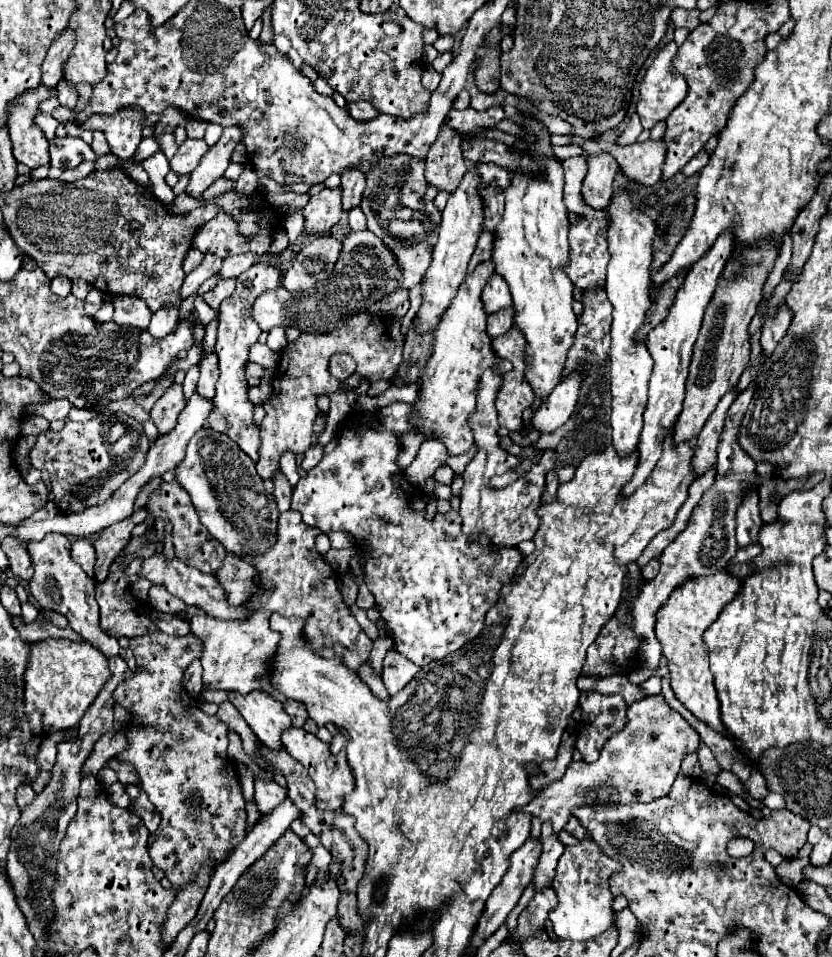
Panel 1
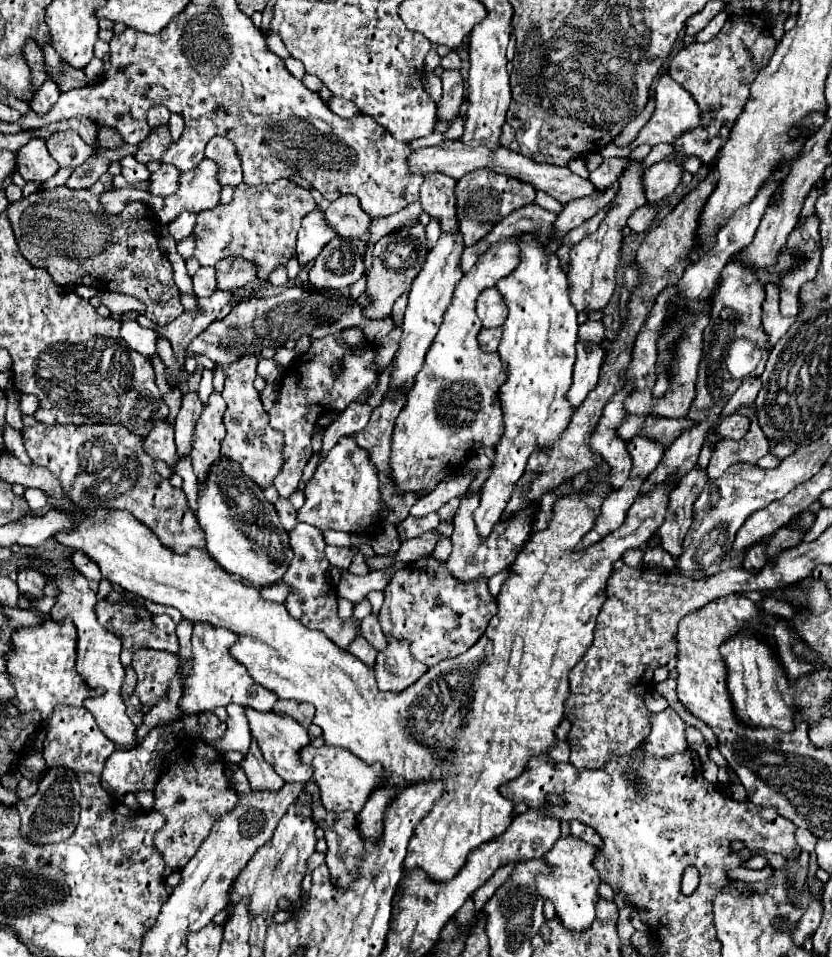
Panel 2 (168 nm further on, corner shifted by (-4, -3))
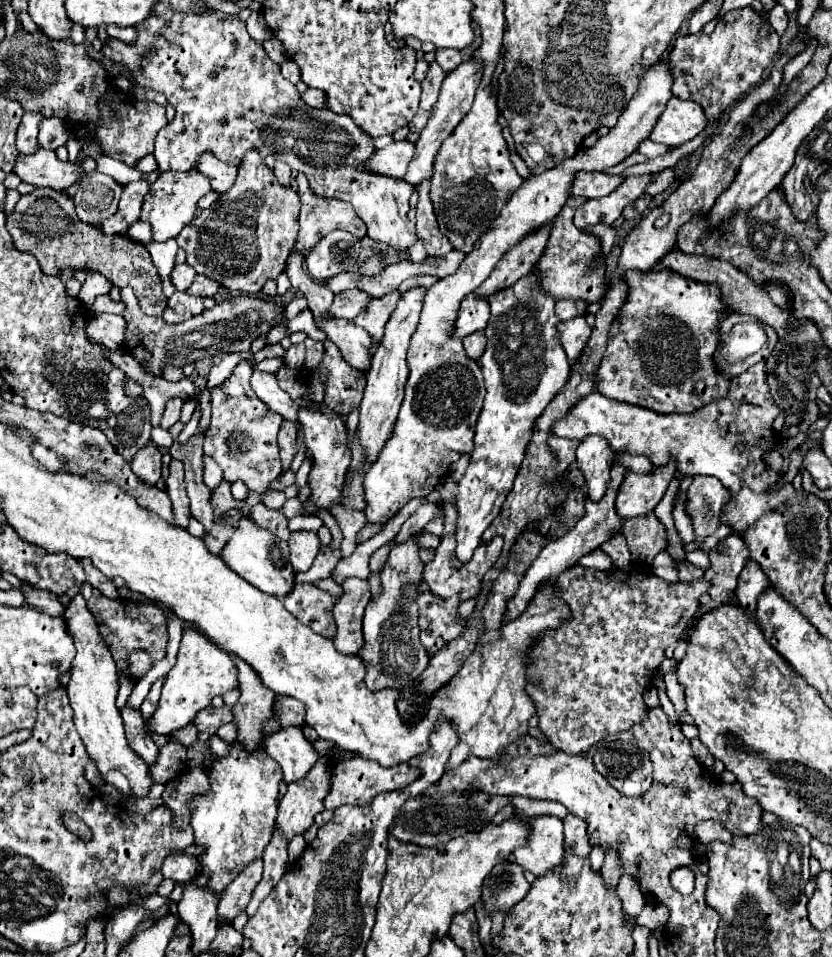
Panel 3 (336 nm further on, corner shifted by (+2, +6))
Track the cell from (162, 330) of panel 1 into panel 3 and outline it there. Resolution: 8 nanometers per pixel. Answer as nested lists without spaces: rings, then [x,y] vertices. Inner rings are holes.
[[[172,398],[172,400],[168,400],[168,402],[166,402],[166,408],[164,408],[164,414],[162,414],[162,422],[160,422],[160,426],[162,426],[162,428],[166,428],[166,430],[168,430],[174,422],[178,422],[178,420],[180,420],[182,404],[184,404],[184,400],[182,400],[182,398]]]

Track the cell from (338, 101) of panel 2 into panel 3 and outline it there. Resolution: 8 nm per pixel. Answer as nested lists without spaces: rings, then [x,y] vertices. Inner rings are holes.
[[[308,88],[308,90],[302,94],[302,98],[304,98],[304,104],[308,104],[308,106],[312,106],[312,108],[324,108],[324,96],[320,94],[320,90]]]

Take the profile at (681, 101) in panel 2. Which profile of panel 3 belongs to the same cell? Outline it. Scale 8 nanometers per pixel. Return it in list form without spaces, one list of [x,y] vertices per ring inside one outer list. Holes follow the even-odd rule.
[[[676,96],[668,100],[666,110],[662,112],[656,128],[650,134],[652,142],[662,142],[670,148],[676,148],[708,126],[708,118],[700,104],[692,100],[678,100]]]

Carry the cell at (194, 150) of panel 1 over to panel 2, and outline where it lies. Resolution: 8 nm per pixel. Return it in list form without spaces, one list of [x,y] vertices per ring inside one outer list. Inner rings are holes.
[[[162,163],[162,167],[150,175],[150,193],[152,195],[172,195],[174,191],[178,191],[178,179],[180,179],[182,171],[178,171],[178,167]]]

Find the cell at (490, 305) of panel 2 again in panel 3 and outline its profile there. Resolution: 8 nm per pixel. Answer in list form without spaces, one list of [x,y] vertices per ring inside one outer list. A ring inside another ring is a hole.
[[[468,294],[468,298],[464,298],[460,302],[458,308],[458,316],[454,320],[454,338],[464,338],[472,332],[484,330],[486,322],[488,322],[488,302],[480,302],[480,298],[476,298],[474,294]]]

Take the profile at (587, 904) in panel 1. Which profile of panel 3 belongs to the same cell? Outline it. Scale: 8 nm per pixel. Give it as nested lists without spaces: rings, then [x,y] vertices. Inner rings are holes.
[[[552,816],[528,818],[530,832],[524,846],[512,852],[514,862],[530,870],[534,876],[544,876],[562,862],[564,824]]]

